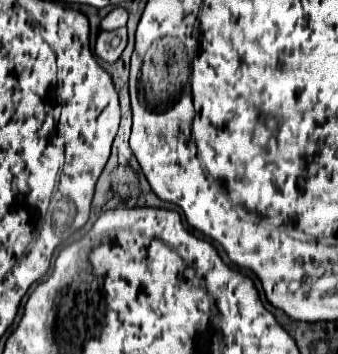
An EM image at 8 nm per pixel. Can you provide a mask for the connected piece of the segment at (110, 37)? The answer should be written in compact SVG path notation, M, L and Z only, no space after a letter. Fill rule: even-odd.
M125 27L115 29L115 31L101 31L97 37L97 43L95 43L95 53L107 63L115 63L121 57L125 45L127 45Z

